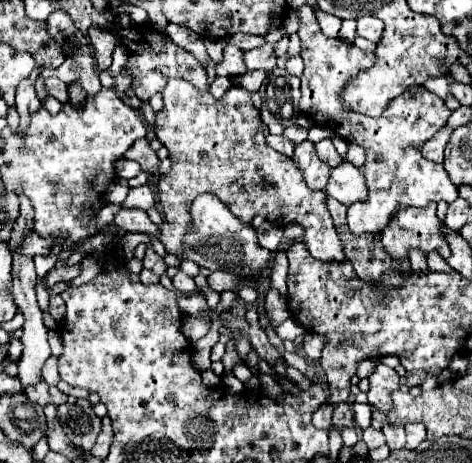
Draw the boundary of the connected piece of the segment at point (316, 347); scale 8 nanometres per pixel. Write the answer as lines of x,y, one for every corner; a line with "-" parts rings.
308,332
308,334
304,336
306,356
312,358
312,360
318,360
318,358
320,358
320,352
322,352
322,348
324,348
324,344
326,344
326,338
322,338
322,336
314,334
314,332

